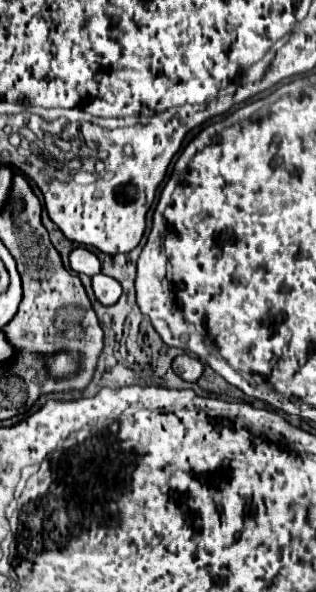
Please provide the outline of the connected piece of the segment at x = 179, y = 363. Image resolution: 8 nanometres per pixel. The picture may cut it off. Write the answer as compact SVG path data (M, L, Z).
M182 354L182 356L176 356L176 358L172 360L172 370L174 370L180 378L184 378L186 382L196 382L196 380L202 376L204 366L202 366L202 362L200 362L198 358L192 358L192 356Z

